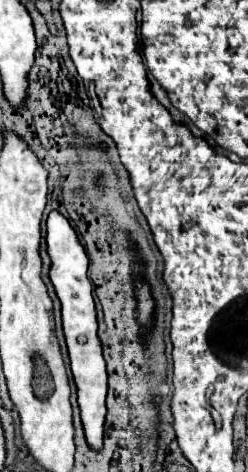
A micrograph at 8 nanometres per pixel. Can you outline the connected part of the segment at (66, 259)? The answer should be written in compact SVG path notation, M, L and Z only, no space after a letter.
M58 210L48 216L48 254L52 260L50 280L56 288L56 294L62 304L62 324L68 344L68 354L72 362L72 374L78 388L78 404L82 412L82 424L86 440L94 450L102 448L104 436L104 416L106 416L106 362L102 356L102 344L98 338L96 326L96 308L92 298L92 282L88 280L88 254L70 220Z

